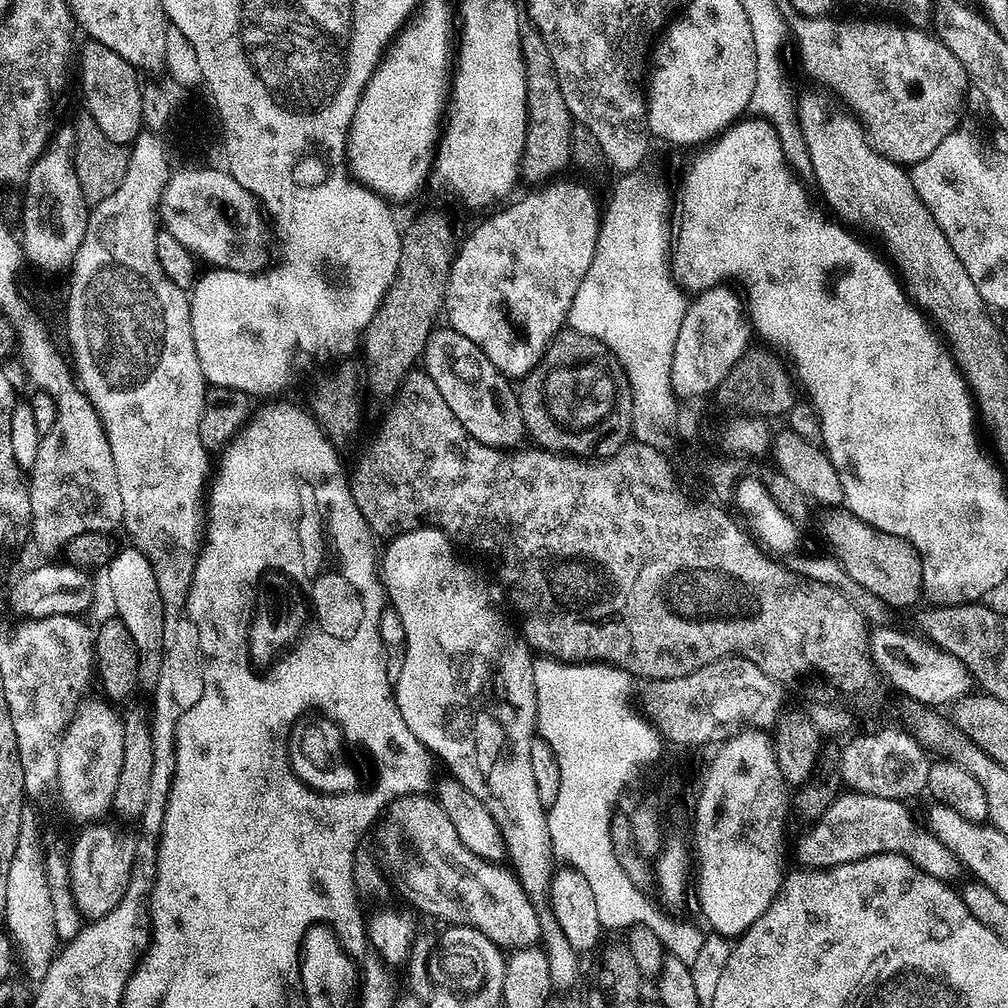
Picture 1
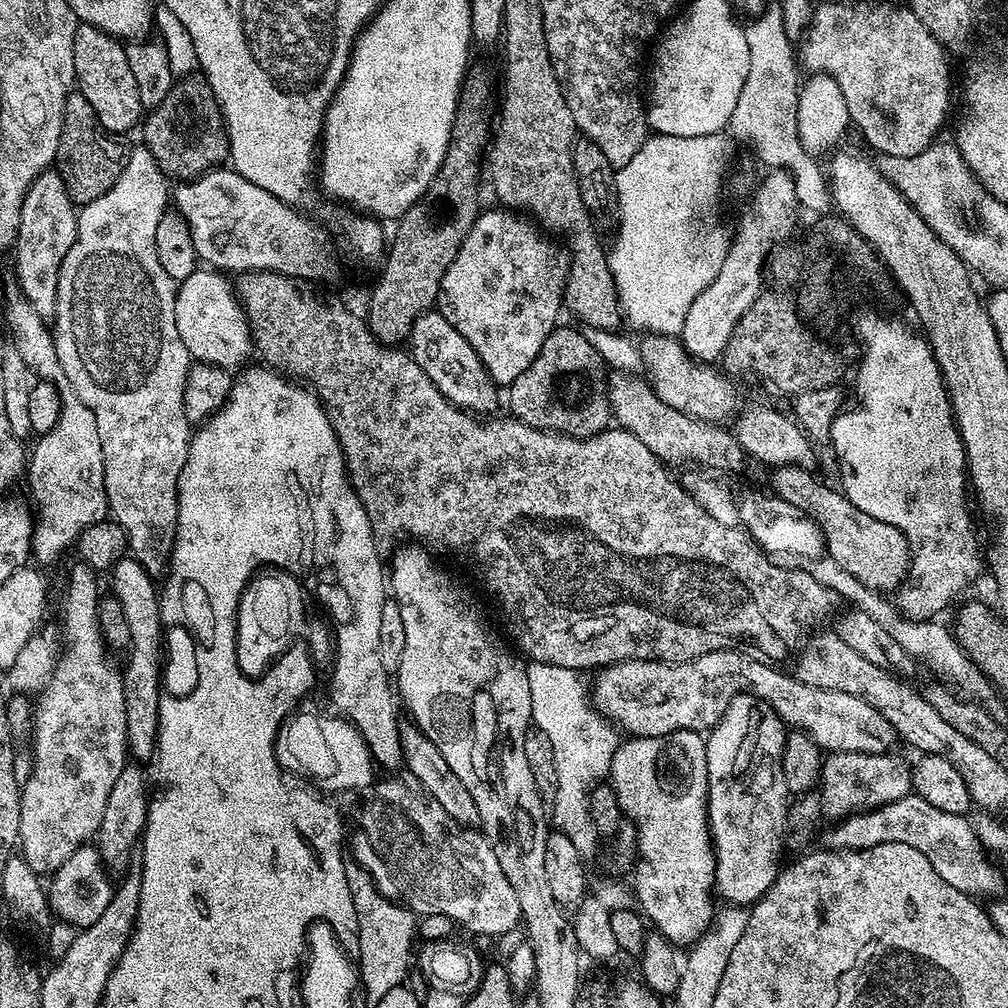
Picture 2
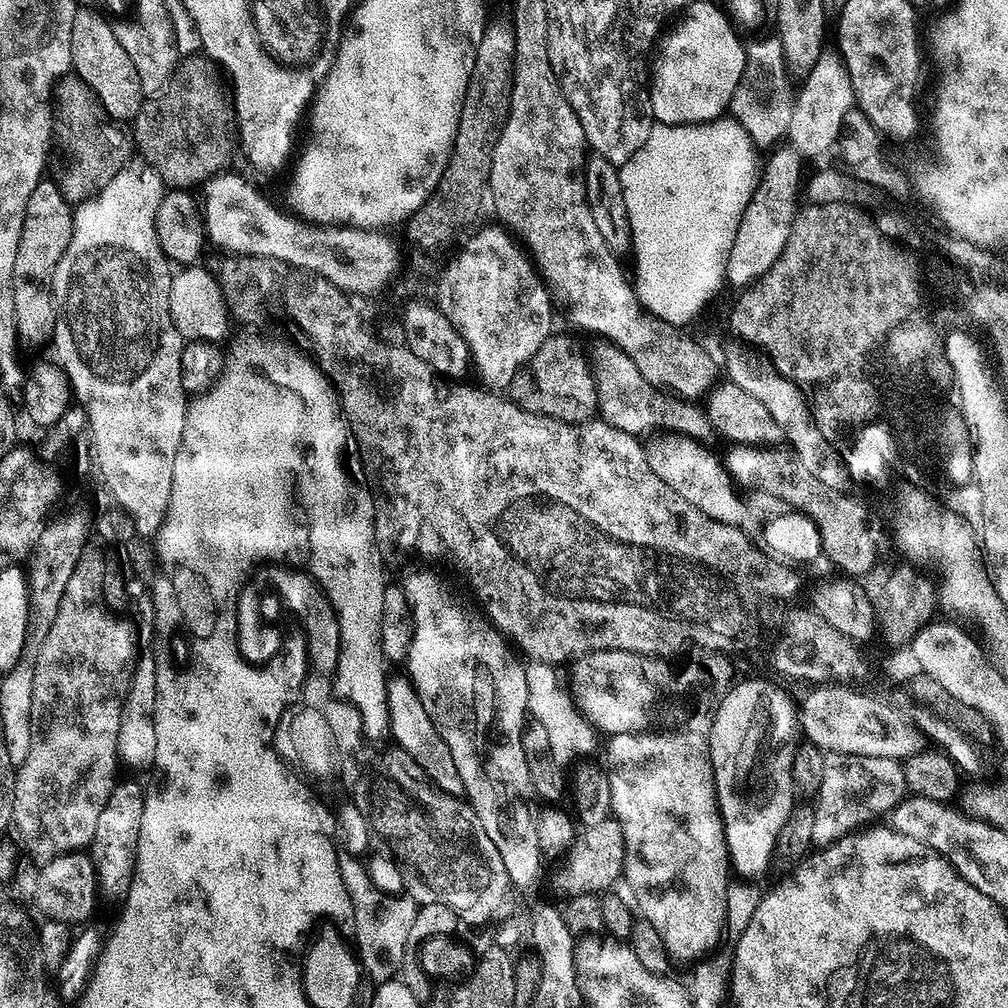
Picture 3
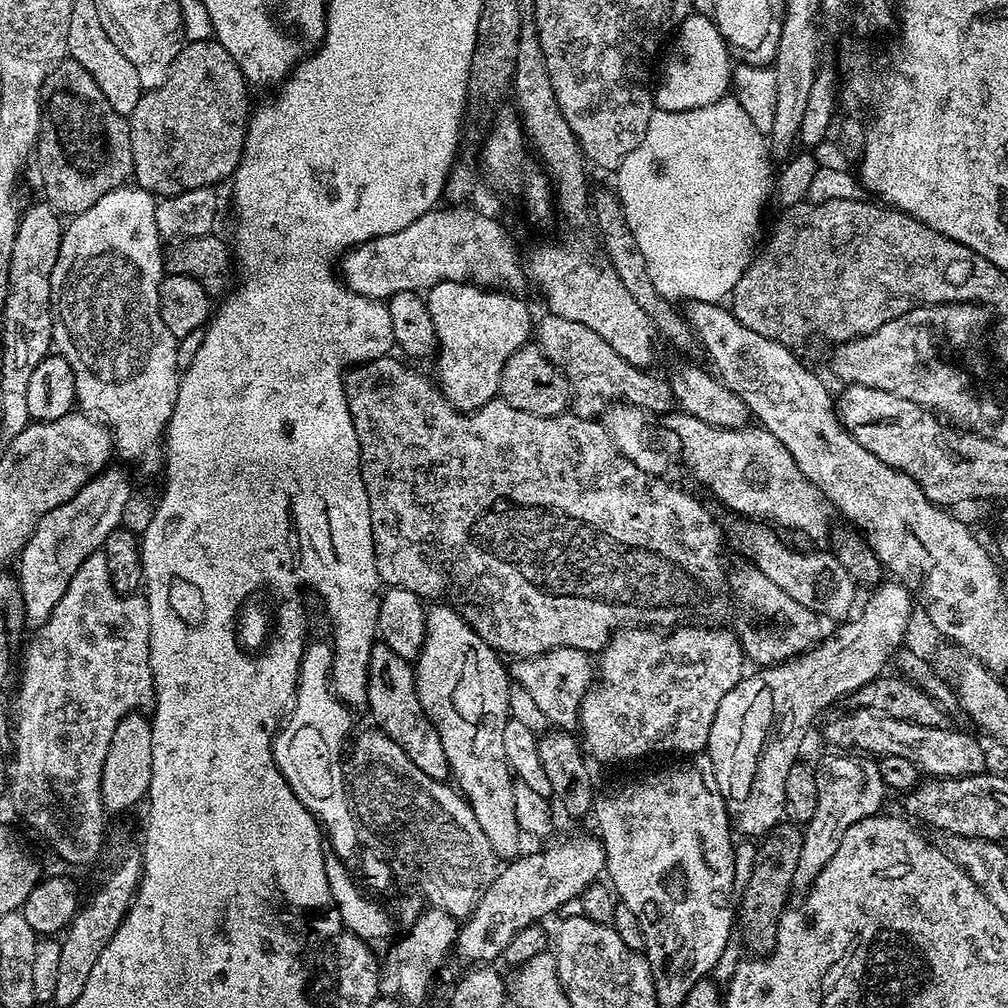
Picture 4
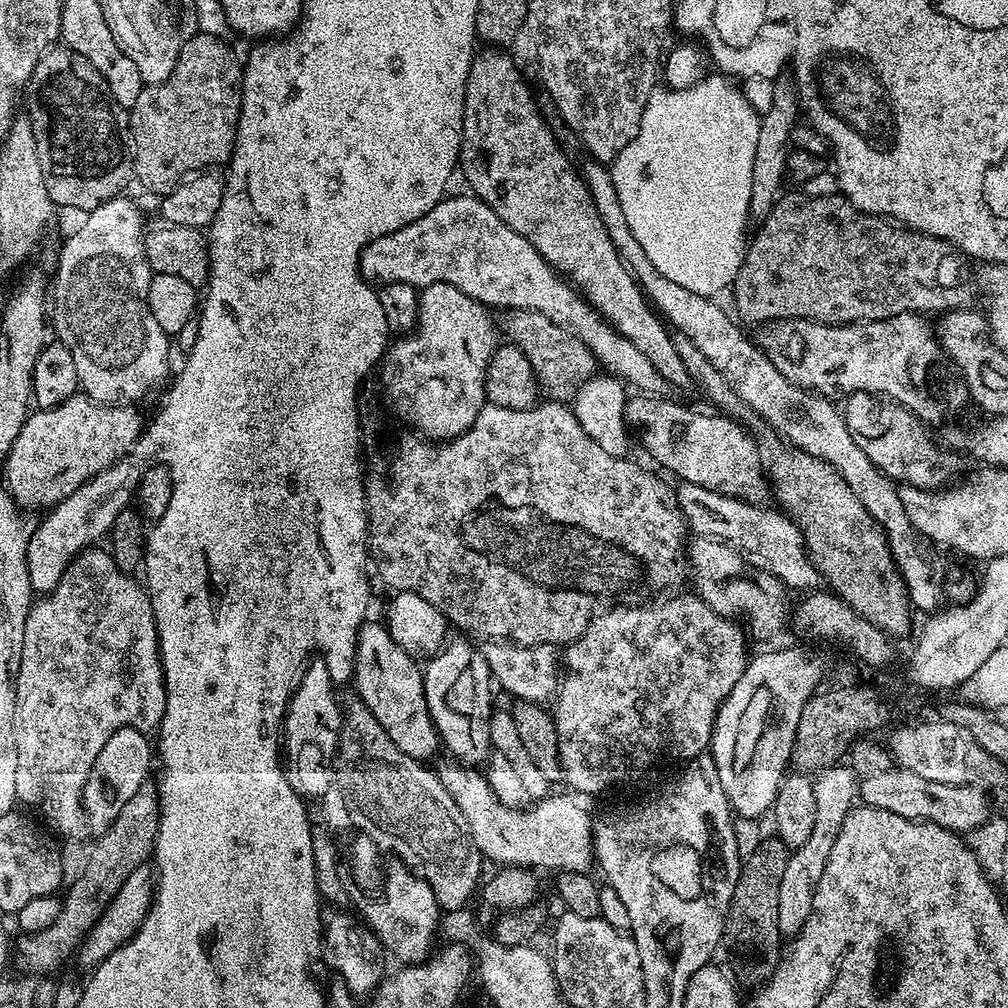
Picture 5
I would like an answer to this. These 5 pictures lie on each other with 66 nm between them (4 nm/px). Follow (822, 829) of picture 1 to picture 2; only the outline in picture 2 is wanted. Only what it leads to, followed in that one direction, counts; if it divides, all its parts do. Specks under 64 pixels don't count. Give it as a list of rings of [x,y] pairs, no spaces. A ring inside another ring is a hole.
[[[911,792],[893,804],[883,804],[881,808],[858,812],[855,816],[845,816],[843,820],[831,825],[832,829],[825,834],[824,840],[828,843],[825,845],[832,850],[859,850],[881,842],[906,842],[914,846],[914,850],[922,850],[922,854],[930,858],[934,870],[938,870],[938,874],[949,880],[958,890],[969,894],[1001,895],[1006,882],[1001,872],[988,862],[988,856],[976,836],[976,830],[968,820],[965,815],[944,812],[928,804],[923,797]]]

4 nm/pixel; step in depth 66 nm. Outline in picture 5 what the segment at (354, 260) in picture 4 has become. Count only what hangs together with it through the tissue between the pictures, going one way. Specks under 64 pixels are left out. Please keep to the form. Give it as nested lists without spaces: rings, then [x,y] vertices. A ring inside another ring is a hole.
[[[471,194],[451,196],[438,201],[431,210],[422,214],[422,218],[410,222],[410,226],[402,226],[402,230],[394,230],[394,234],[386,234],[382,238],[371,240],[360,256],[360,275],[369,282],[389,280],[406,282],[417,290],[434,282],[446,282],[450,286],[458,286],[462,294],[474,298],[492,310],[525,308],[541,312],[563,328],[570,328],[578,338],[582,338],[582,342],[586,342],[586,346],[597,361],[603,367],[605,364],[608,367],[605,369],[611,375],[619,377],[625,385],[636,387],[637,393],[660,394],[663,393],[660,391],[665,391],[666,385],[662,374],[658,374],[658,370],[650,366],[650,358],[646,358],[646,354],[642,354],[638,346],[631,344],[624,335],[603,319],[579,291],[555,268],[549,266],[542,258],[542,254],[538,254],[538,250],[534,250],[534,246],[526,242],[526,238],[522,238],[522,234],[510,230],[510,226],[506,226],[506,222],[502,222],[502,218],[498,218],[498,214],[494,214],[494,210],[490,210],[490,206],[483,204],[477,196]]]

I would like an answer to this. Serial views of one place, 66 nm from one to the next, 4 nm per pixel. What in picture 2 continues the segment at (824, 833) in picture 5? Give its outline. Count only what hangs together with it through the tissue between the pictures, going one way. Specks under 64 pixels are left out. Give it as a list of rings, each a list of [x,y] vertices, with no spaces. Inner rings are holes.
[[[829,752],[824,756],[824,768],[820,772],[818,793],[821,798],[821,810],[829,821],[839,822],[845,816],[855,816],[858,812],[866,812],[881,808],[883,804],[893,804],[908,795],[912,789],[912,769],[909,761],[900,756],[892,756],[886,752]]]

